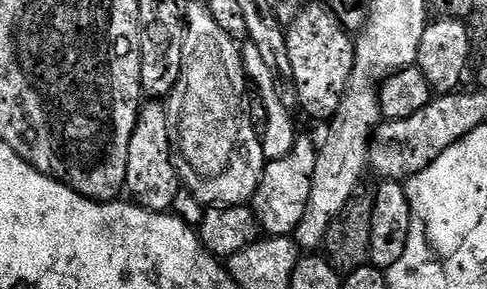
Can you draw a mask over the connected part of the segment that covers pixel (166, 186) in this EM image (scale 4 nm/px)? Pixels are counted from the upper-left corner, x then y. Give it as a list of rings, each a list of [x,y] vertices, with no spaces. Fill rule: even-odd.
[[[145,103],[141,107],[140,115],[136,117],[134,134],[130,138],[130,154],[126,158],[126,192],[135,203],[147,212],[167,213],[168,208],[176,200],[176,195],[182,192],[182,185],[179,176],[176,175],[174,162],[172,161],[170,138],[167,136],[165,105]]]

